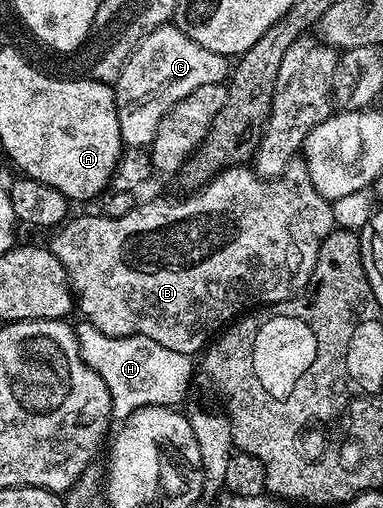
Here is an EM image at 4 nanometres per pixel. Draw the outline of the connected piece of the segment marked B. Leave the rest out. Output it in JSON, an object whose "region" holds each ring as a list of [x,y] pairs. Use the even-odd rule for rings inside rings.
{"region":[[[296,158],[289,162],[289,166],[283,171],[281,176],[271,179],[264,178],[258,172],[247,166],[237,168],[224,168],[219,175],[214,176],[204,188],[192,191],[187,194],[184,200],[151,200],[148,204],[143,202],[136,203],[133,210],[129,210],[129,214],[121,214],[121,218],[109,218],[106,214],[98,214],[99,216],[79,216],[68,219],[54,233],[55,236],[49,241],[51,252],[57,258],[57,262],[61,262],[61,266],[65,270],[68,282],[71,283],[74,303],[77,305],[77,312],[83,315],[82,319],[88,324],[97,326],[97,330],[101,330],[107,336],[144,336],[145,338],[153,338],[153,342],[161,342],[161,346],[165,346],[169,350],[177,350],[178,352],[186,352],[188,354],[199,354],[204,351],[212,343],[216,334],[222,333],[240,314],[246,313],[248,310],[258,309],[260,306],[268,304],[280,304],[291,299],[292,296],[304,291],[307,284],[311,281],[313,270],[317,266],[317,254],[321,250],[321,242],[325,242],[325,238],[330,232],[336,231],[335,219],[333,218],[333,210],[331,209],[331,201],[326,200],[321,194],[317,194],[317,190],[313,186],[313,182],[309,178],[309,170],[303,159]],[[231,202],[239,202],[243,204],[243,212],[247,214],[255,214],[261,216],[261,232],[263,232],[263,240],[261,244],[249,246],[255,248],[255,252],[223,252],[215,258],[211,258],[209,262],[205,262],[199,268],[187,270],[187,272],[173,272],[173,256],[179,256],[179,248],[161,248],[161,226],[165,224],[173,224],[179,218],[187,218],[193,214],[201,214],[201,212],[211,212],[211,210],[221,210],[227,208]]]}

